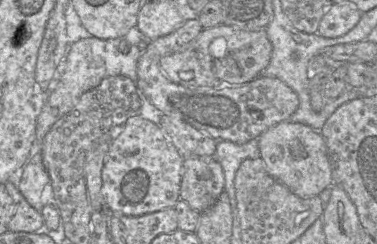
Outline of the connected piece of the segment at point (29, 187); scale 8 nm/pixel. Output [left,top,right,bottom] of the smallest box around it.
[17,153,50,211]

